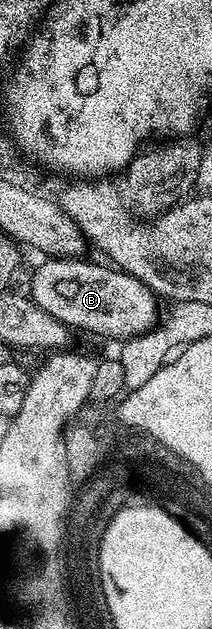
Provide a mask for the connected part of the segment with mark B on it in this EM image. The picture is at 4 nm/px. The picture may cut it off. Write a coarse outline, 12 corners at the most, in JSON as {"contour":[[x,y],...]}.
{"contour":[[48,258],[30,299],[115,342],[155,328],[158,297],[89,258]]}

